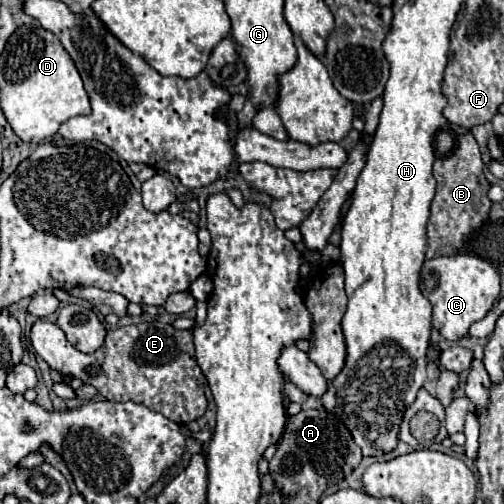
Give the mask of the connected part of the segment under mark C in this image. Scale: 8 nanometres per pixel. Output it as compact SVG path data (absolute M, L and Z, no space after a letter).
M457 253L449 257L435 257L427 259L421 269L421 293L427 295L433 307L433 325L435 329L451 339L457 341L467 335L471 323L481 321L493 303L499 299L499 283L501 277L497 269L479 257L470 253Z

